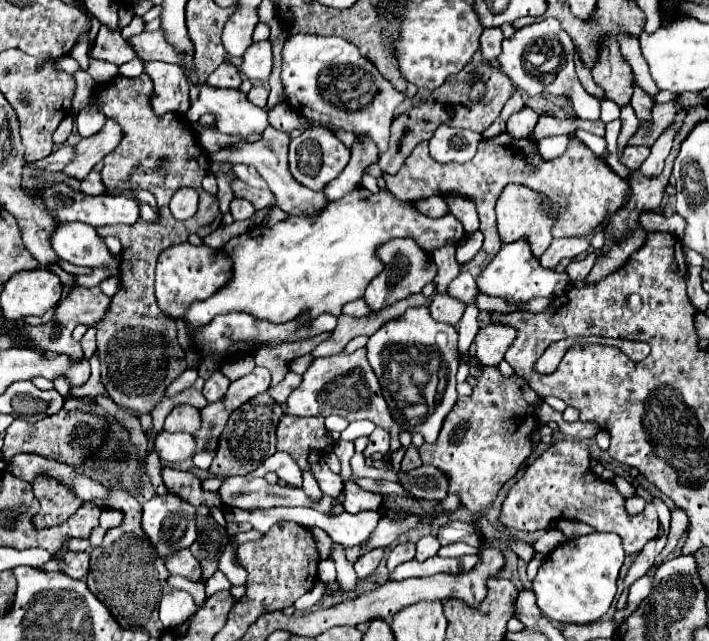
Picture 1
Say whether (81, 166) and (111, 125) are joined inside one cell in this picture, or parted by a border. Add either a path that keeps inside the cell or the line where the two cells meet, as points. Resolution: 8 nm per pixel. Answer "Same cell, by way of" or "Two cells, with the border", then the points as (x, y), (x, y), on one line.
Same cell, by way of (95, 143)

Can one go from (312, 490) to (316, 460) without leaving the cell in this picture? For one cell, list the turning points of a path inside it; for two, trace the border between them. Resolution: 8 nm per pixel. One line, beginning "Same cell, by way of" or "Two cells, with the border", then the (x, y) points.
Two cells, with the border (310, 471), (313, 473), (313, 476), (315, 476), (315, 478), (317, 479), (322, 494)

